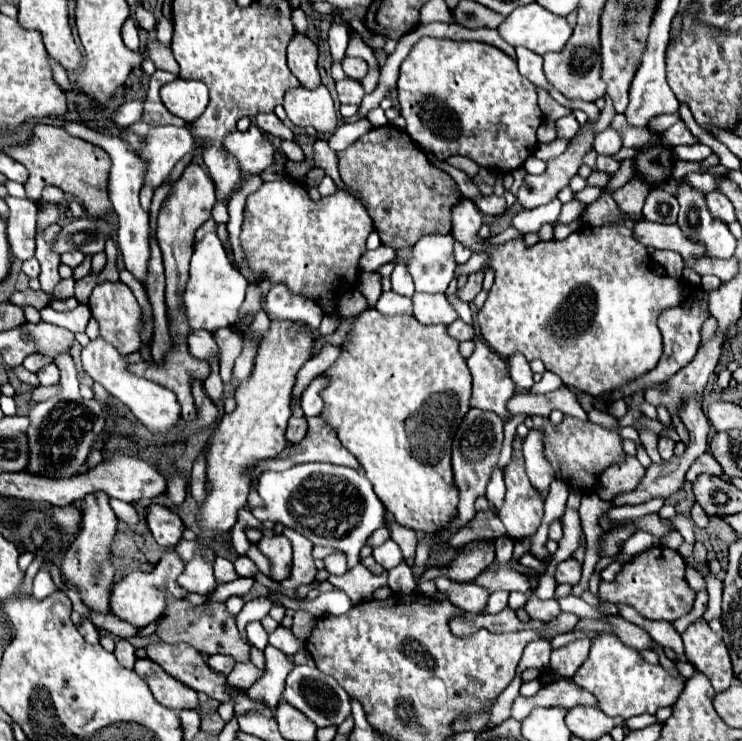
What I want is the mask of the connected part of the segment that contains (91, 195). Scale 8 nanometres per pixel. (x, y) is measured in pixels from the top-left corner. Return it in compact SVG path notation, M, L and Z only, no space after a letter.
M38 124L34 128L34 136L30 142L22 146L6 148L4 152L28 168L30 178L26 182L26 194L32 202L40 198L44 186L56 186L62 192L74 196L84 206L86 214L92 218L114 212L112 204L108 202L108 170L112 162L102 148L84 142L80 138L74 138L62 128Z

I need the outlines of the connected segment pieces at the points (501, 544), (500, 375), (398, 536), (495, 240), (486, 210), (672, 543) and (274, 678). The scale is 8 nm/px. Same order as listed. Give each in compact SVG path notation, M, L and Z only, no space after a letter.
M502 536L496 542L496 558L494 562L478 576L472 580L472 584L482 586L486 592L496 592L496 590L518 590L524 594L530 594L530 582L524 574L508 568L508 552L512 552L514 544L508 536Z
M478 332L472 338L472 342L474 352L466 360L472 374L470 404L480 410L492 410L502 420L506 420L510 418L506 404L516 392L516 386L508 374L506 360L496 356L482 340L478 340Z
M388 516L388 522L386 522L388 530L390 530L390 538L398 542L398 546L402 548L402 554L404 554L405 560L410 560L415 555L416 544L418 544L418 536L416 532L408 530L408 528L402 528L400 524L396 524L394 518Z
M510 226L500 234L496 236L492 236L490 239L488 239L489 244L502 244L508 240L516 239L523 237L524 235L520 233L518 230Z
M476 196L472 198L472 202L476 204L476 208L482 212L482 214L490 214L490 216L498 216L506 210L506 200L504 198L498 198L498 196Z
M672 530L660 541L660 546L666 546L666 548L670 548L670 550L678 550L678 548L682 546L682 542L684 542L684 540L682 540L680 533Z
M266 646L264 650L266 656L266 672L264 678L260 678L260 682L256 682L252 688L246 690L246 696L254 702L262 702L268 708L276 708L284 690L284 680L288 676L288 670L292 670L294 662L290 656L286 656L284 652L276 650L274 646Z

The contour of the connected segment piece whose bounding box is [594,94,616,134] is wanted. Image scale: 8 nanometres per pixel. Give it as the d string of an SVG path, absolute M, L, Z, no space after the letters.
M605 94L604 98L605 107L601 111L600 119L596 123L594 123L594 131L596 132L596 134L602 132L602 130L604 130L610 124L612 119L616 115L616 111L613 107L613 103L610 97Z

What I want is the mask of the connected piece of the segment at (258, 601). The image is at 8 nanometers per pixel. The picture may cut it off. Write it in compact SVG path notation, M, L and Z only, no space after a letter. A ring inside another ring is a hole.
M258 597L250 602L247 602L242 610L236 615L236 624L242 638L247 642L245 627L251 621L257 620L258 617L265 617L273 603L267 597Z

